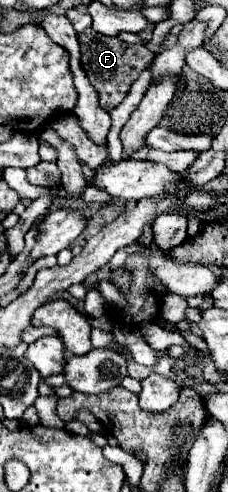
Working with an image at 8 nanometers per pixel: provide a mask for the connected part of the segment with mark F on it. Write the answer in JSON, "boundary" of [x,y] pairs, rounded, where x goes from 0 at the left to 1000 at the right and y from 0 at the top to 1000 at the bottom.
{"boundary":[[[412,59],[342,67],[342,83],[360,96],[360,136],[386,148],[386,161],[412,173],[412,181],[439,189],[439,213],[465,226],[491,226],[509,213],[544,205],[544,197],[570,185],[579,161],[596,165],[614,144],[675,120],[675,108],[658,108],[632,91],[561,91],[518,75],[465,75],[421,67]]]}

